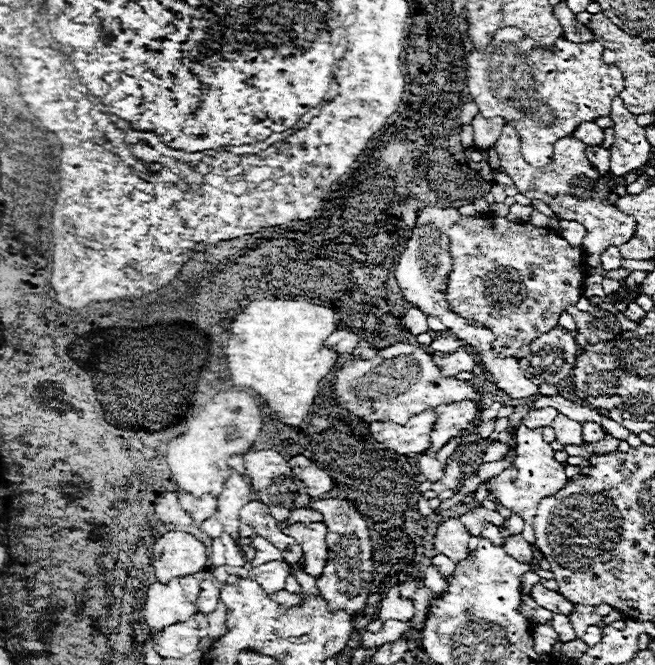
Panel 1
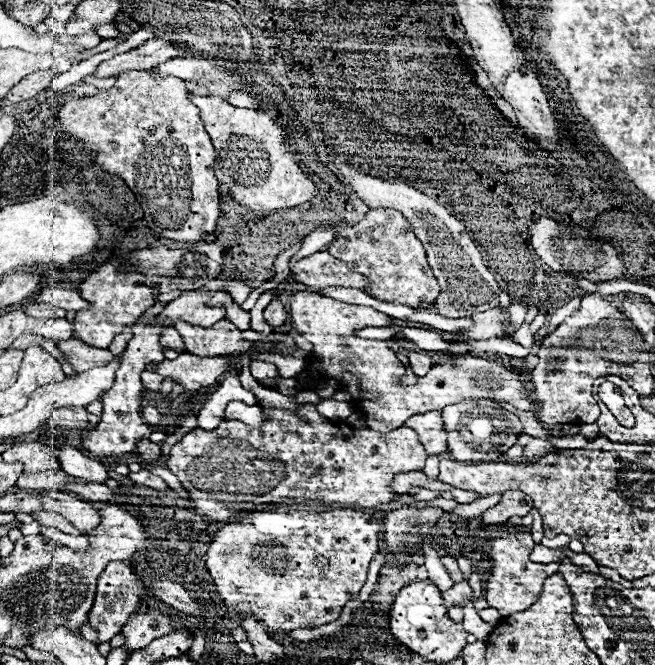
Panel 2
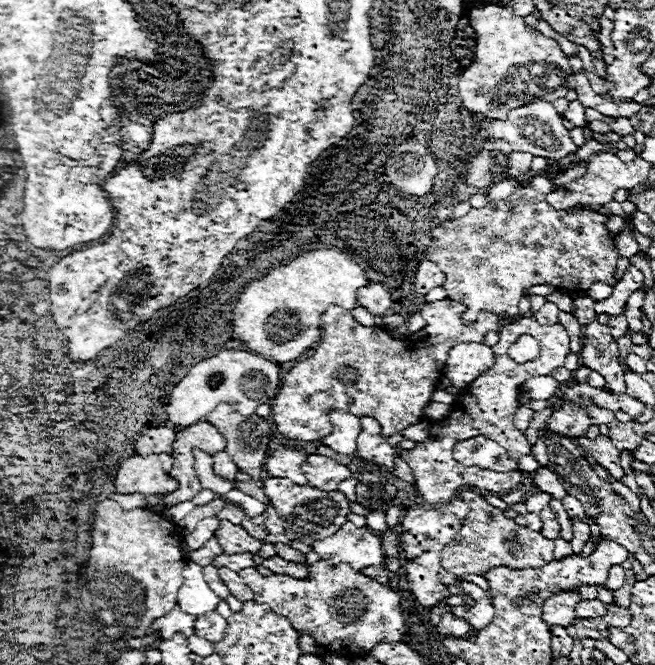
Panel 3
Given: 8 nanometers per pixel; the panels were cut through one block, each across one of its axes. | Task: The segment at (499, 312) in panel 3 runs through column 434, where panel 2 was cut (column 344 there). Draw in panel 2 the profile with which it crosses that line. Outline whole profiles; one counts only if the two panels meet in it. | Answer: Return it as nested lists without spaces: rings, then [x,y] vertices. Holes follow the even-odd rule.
[[[370,208],[358,224],[342,228],[334,242],[324,246],[324,250],[328,250],[334,258],[340,258],[346,266],[350,266],[350,270],[370,278],[364,292],[376,300],[406,304],[410,308],[428,308],[440,294],[440,286],[428,266],[424,246],[418,242],[412,224],[396,210]]]

